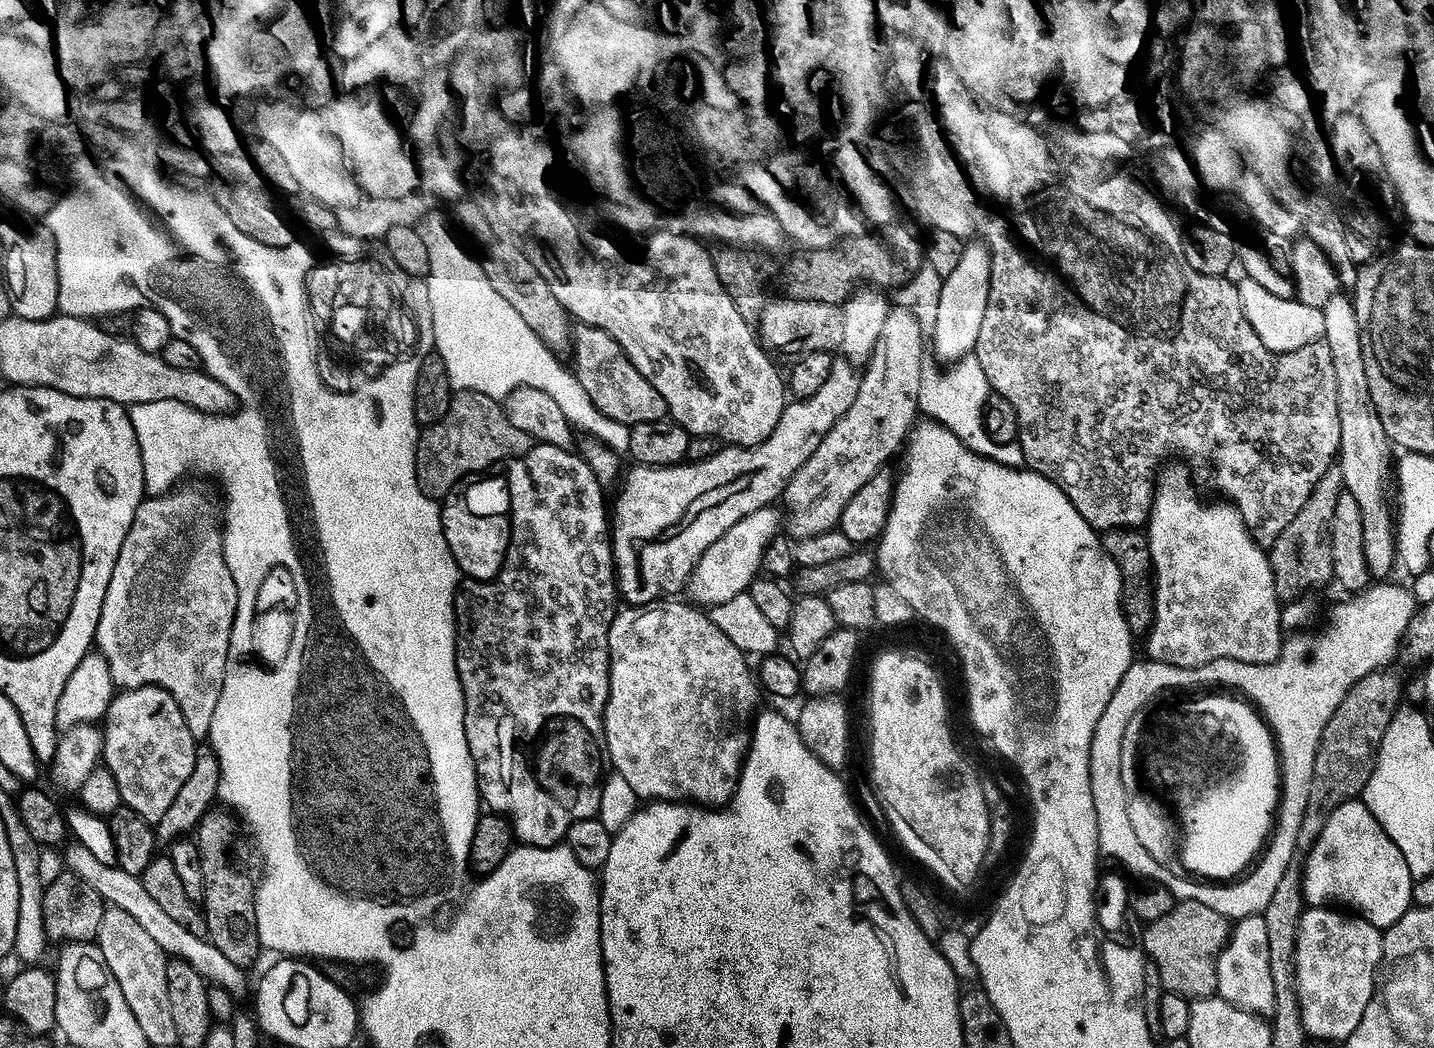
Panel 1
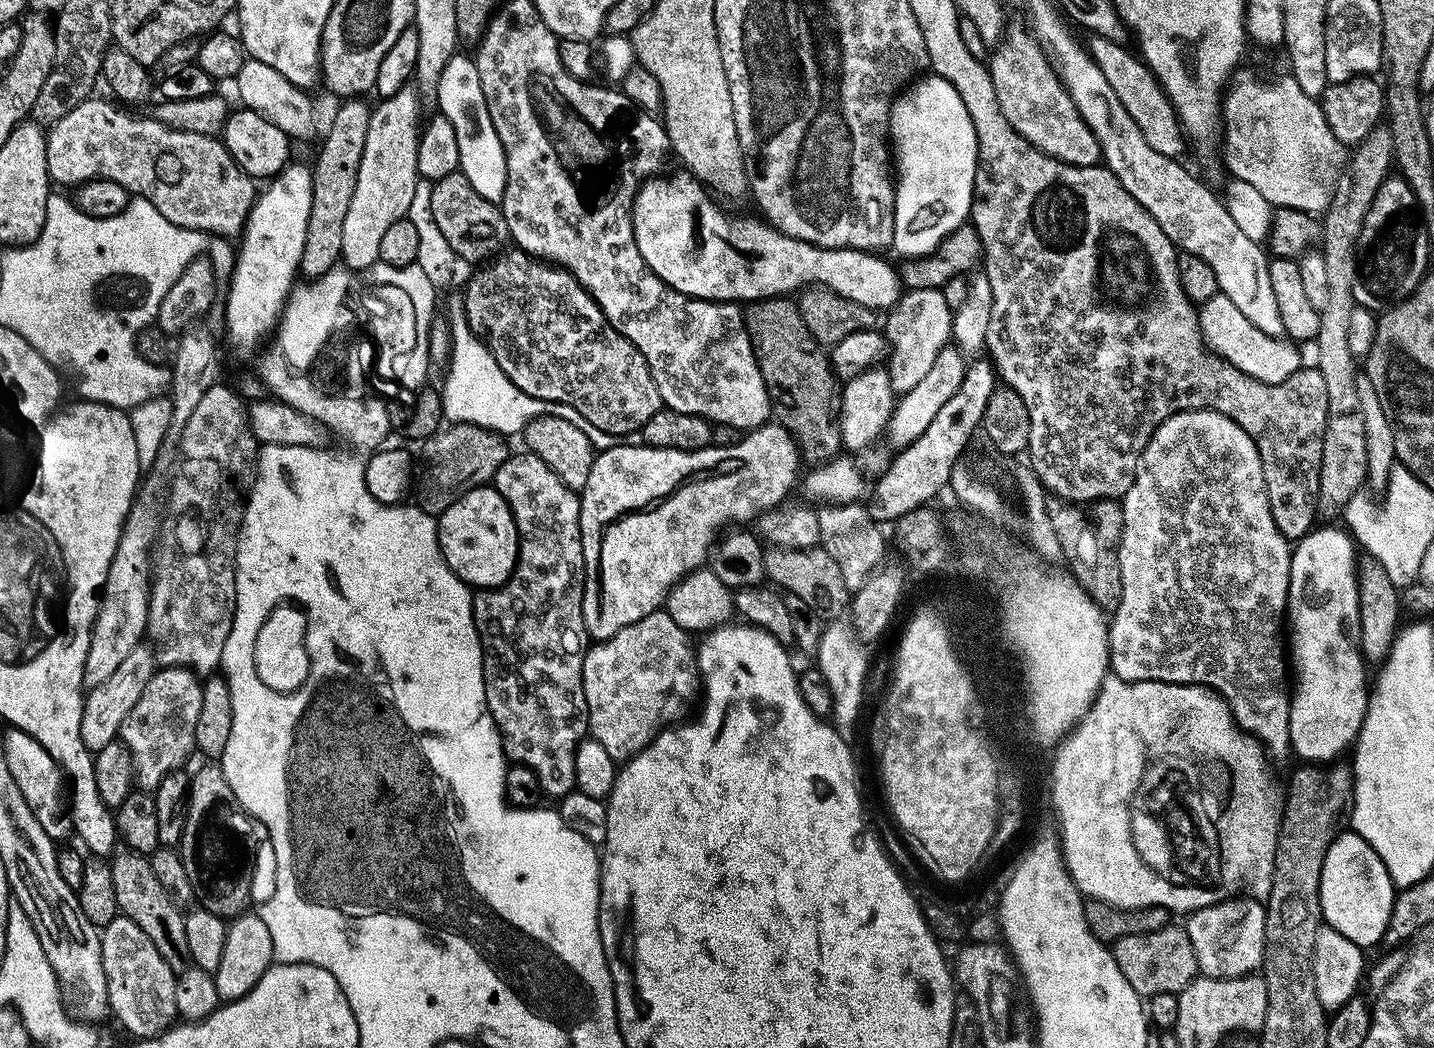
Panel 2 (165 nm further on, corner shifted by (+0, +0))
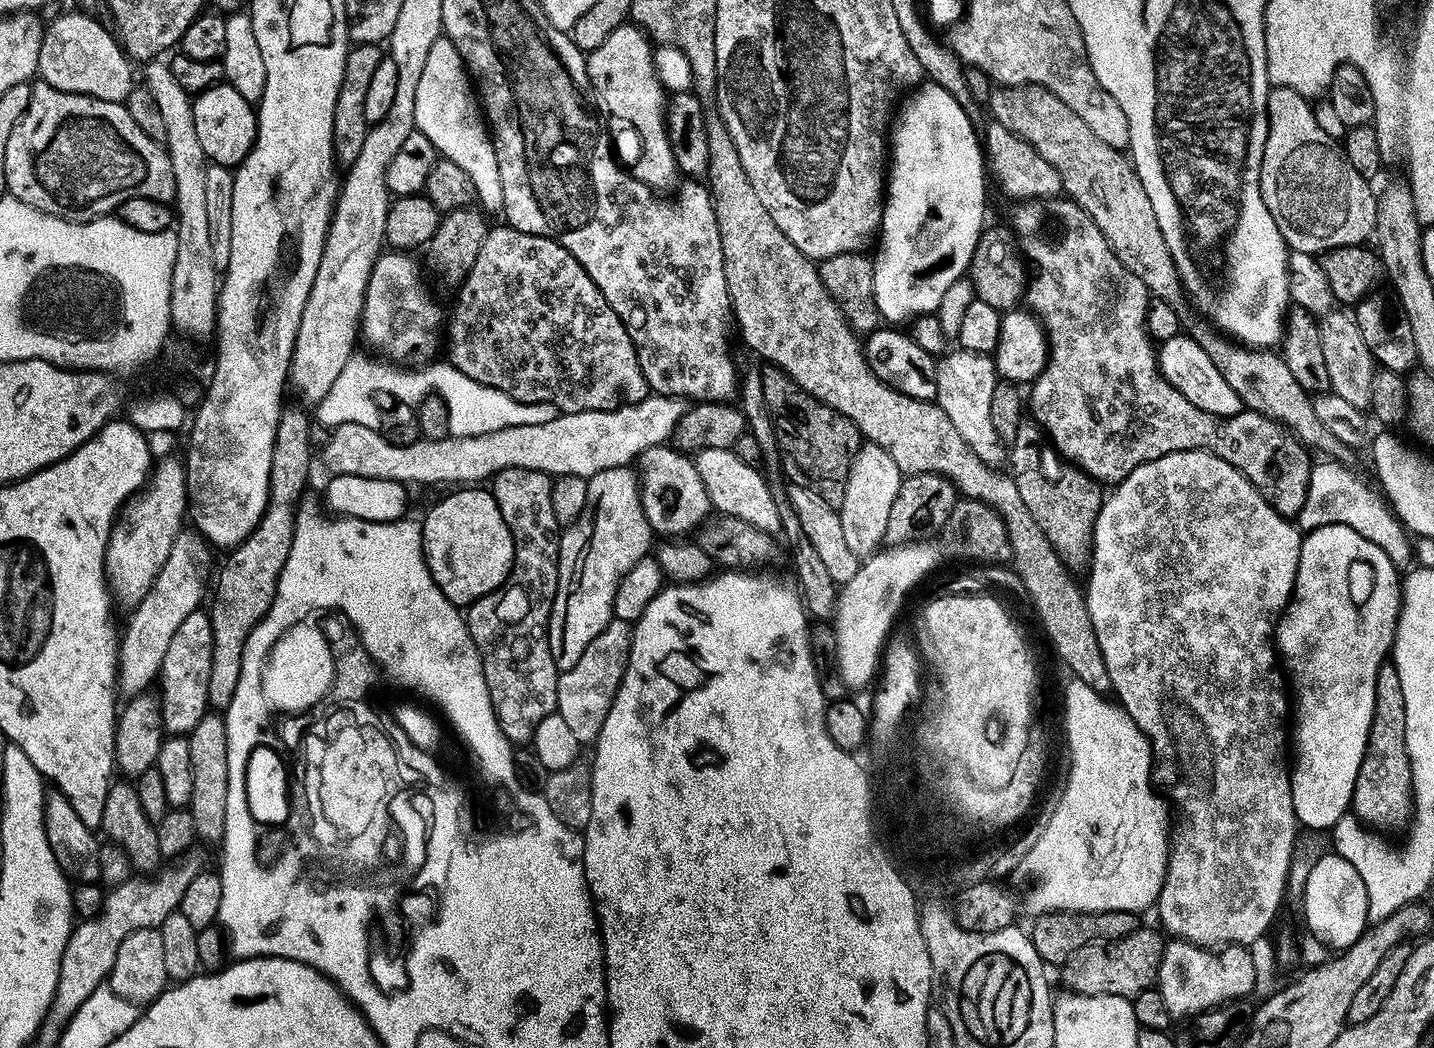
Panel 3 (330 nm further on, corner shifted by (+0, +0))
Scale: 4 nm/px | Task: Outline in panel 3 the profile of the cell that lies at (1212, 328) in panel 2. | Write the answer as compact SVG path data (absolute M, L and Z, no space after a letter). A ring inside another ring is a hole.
M1185 333L1171 336L1157 349L1157 367L1162 377L1183 394L1196 408L1220 418L1235 416L1243 411L1244 403L1208 354L1205 345L1198 344Z

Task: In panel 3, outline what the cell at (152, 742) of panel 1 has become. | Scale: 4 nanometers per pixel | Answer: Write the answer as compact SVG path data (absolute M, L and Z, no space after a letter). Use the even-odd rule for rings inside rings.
M207 611L191 612L189 617L174 630L174 639L162 658L158 677L160 692L158 703L160 717L164 723L165 733L173 737L183 737L192 732L194 726L209 711L208 687L210 686L210 658L212 657L212 618Z

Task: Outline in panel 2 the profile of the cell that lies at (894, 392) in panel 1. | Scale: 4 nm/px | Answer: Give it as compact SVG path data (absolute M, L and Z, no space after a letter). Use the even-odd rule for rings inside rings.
M914 288L905 291L895 308L887 313L888 325L882 328L890 355L886 360L886 371L892 379L893 389L909 392L926 374L943 348L952 340L952 317L954 310L946 306L943 291L938 288Z

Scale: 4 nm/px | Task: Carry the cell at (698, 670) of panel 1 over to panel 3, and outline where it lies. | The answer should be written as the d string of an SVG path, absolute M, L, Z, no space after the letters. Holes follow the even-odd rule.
M613 619L594 638L586 650L582 650L582 658L570 666L570 670L560 672L558 675L558 698L556 706L558 714L574 730L578 737L587 737L589 732L592 738L599 736L600 727L604 721L604 715L610 710L612 699L616 697L618 686L624 677L624 671L628 665L628 651L632 645L632 628L629 621Z

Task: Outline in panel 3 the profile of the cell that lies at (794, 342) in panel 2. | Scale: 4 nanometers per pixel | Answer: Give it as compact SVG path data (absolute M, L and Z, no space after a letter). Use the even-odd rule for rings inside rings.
M765 363L763 367L759 373L765 406L772 417L787 483L797 484L797 489L820 497L828 505L838 506L844 500L852 463L860 450L860 431L850 418L840 416L833 408L801 392L797 384L776 365Z

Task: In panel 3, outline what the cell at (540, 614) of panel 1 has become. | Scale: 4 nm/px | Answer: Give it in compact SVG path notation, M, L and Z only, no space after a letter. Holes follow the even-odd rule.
M507 468L491 477L490 491L498 502L498 510L502 510L502 518L506 518L516 557L507 582L498 591L478 598L466 608L468 633L480 655L496 721L504 737L516 746L527 745L542 718L557 711L558 669L548 645L548 619L558 590L562 525L554 518L552 482L553 477L548 473L529 468Z

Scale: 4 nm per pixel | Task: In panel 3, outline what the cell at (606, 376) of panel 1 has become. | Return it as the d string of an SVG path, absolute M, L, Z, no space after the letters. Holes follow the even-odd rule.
M489 227L470 274L455 293L456 310L448 326L447 363L467 378L500 390L518 402L552 404L561 413L609 412L626 404L641 404L650 389L640 369L636 347L590 274L557 240L503 227Z

